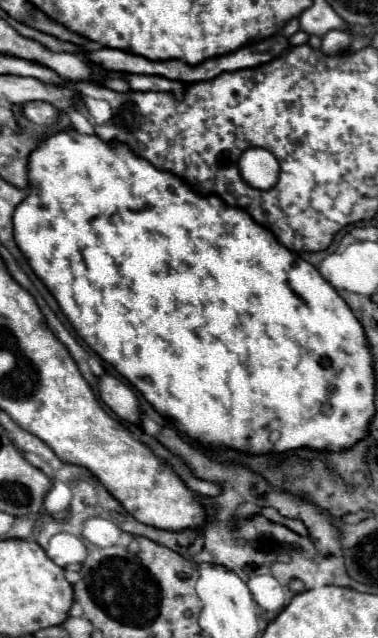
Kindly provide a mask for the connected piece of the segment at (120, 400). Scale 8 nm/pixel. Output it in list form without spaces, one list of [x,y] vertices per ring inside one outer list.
[[[101,374],[99,376],[99,394],[101,400],[123,420],[129,422],[139,422],[139,402],[133,394],[133,390],[123,384],[117,376],[113,374]]]

